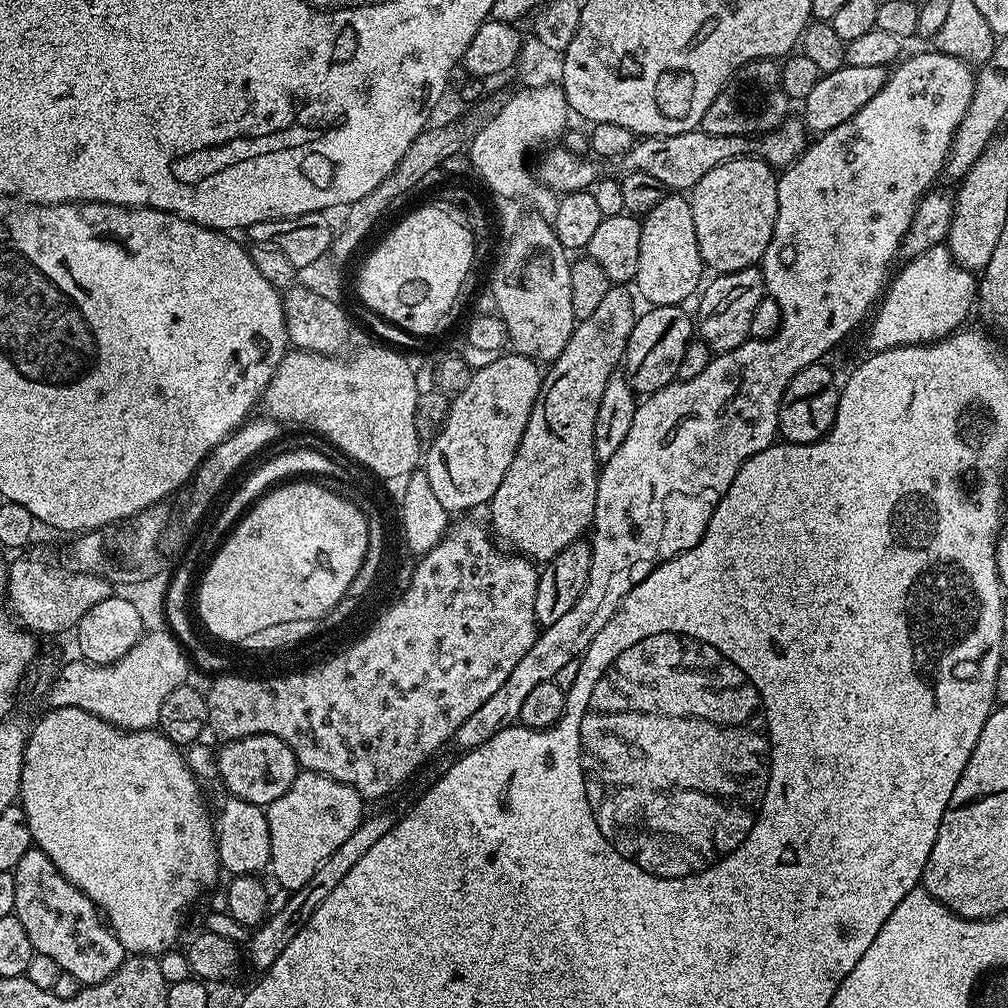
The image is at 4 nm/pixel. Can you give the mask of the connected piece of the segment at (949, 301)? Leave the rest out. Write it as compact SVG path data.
M944 244L926 250L926 254L918 254L903 266L905 268L900 273L897 271L891 277L867 325L868 337L864 344L869 353L945 340L974 312L974 305L978 300L977 277L957 264Z

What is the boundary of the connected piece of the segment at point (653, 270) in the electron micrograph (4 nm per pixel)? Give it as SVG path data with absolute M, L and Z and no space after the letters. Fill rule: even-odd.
M665 194L658 206L643 217L640 229L642 251L638 253L638 274L634 281L638 296L640 291L639 299L649 300L647 303L652 306L683 305L692 295L693 299L705 279L706 265L698 250L691 203L683 195Z

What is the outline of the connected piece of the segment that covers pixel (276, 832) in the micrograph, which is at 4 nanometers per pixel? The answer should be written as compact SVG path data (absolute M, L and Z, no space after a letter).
M297 771L290 790L266 808L270 826L270 873L285 888L281 888L285 893L296 892L310 882L314 870L318 870L365 819L364 807L364 797L350 786L317 772Z

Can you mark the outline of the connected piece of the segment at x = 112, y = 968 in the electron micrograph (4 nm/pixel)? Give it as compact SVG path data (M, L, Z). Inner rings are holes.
M31 847L22 858L18 858L18 866L14 870L16 885L14 886L14 914L18 922L22 922L22 927L26 929L26 938L30 938L33 953L45 956L48 960L53 960L62 971L68 976L73 976L77 980L77 985L91 986L110 978L126 959L123 946L118 942L115 932L108 927L102 919L101 913L78 886L74 886L50 862L50 858L38 847Z

